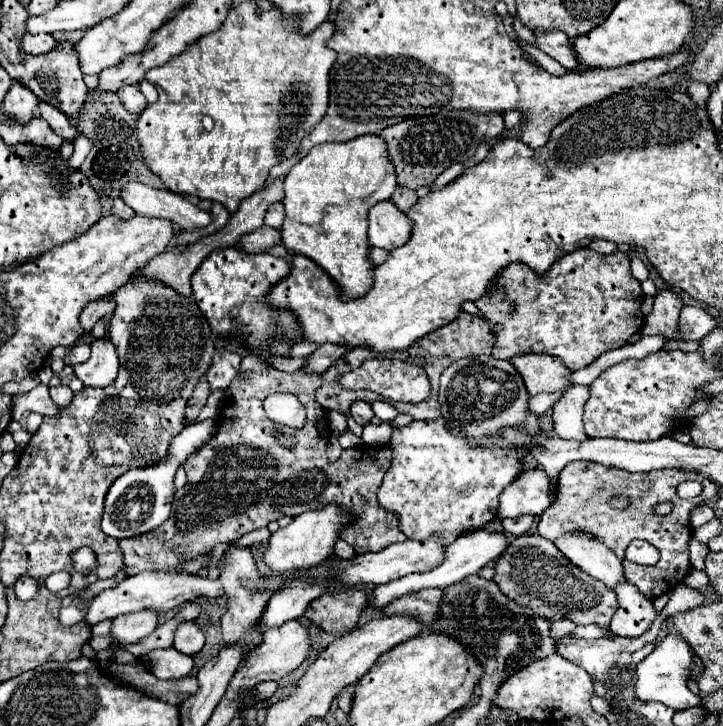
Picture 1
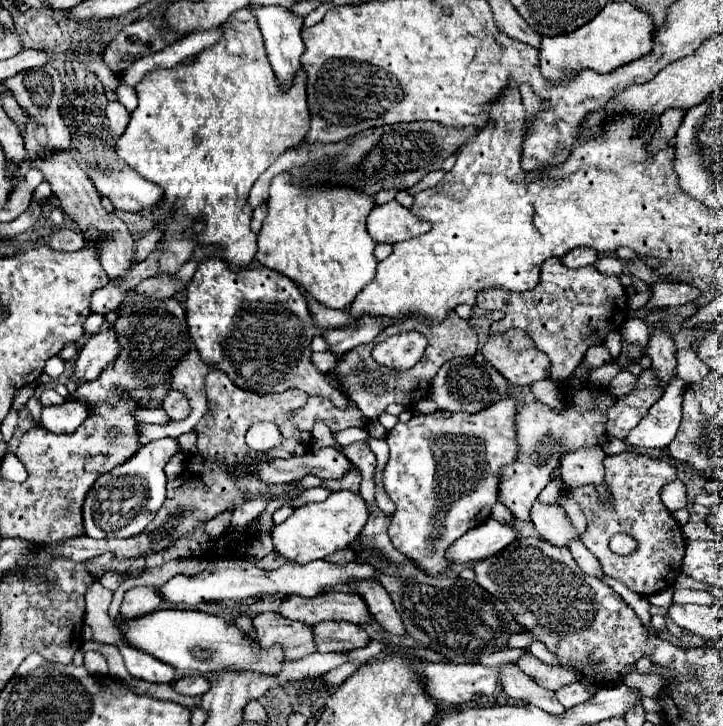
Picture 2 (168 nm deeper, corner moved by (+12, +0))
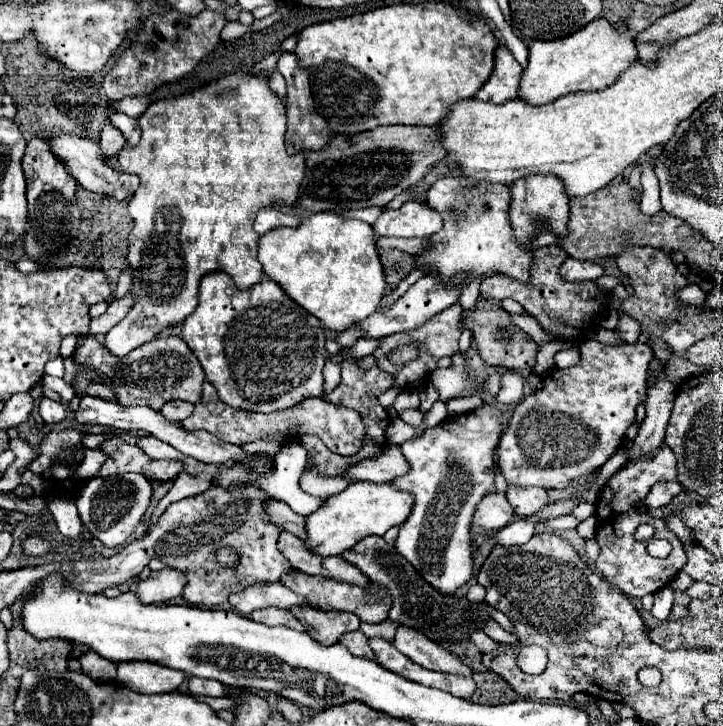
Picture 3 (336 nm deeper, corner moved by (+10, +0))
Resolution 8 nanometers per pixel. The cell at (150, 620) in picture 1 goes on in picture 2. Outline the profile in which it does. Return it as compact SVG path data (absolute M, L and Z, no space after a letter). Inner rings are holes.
M136 586L130 588L124 594L122 606L120 606L120 622L128 622L140 616L146 616L148 612L154 612L160 606L160 596L156 596L156 588L146 588L146 586Z

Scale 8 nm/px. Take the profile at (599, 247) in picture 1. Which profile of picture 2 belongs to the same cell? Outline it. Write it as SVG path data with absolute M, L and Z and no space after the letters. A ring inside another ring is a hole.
M580 246L580 248L574 248L570 250L562 262L568 266L568 268L580 268L580 266L588 266L588 264L594 264L598 260L598 252L594 248L588 248L588 246Z

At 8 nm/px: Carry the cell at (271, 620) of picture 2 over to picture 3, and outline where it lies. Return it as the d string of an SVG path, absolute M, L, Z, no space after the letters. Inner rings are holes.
M294 606L291 612L320 644L336 644L344 632L354 632L360 626L360 618L344 610L324 612L308 606Z

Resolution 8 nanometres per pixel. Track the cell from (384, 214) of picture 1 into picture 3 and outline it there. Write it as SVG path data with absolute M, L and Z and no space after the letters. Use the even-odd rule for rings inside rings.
M406 202L400 210L384 210L374 224L378 236L424 238L440 232L444 226L442 216L422 202Z

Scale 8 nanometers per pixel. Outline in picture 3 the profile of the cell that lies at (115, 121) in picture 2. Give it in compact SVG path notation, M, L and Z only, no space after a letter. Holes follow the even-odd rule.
M112 124L104 126L100 132L100 156L104 160L110 160L112 156L118 156L118 152L124 148L124 136L120 130L116 130Z

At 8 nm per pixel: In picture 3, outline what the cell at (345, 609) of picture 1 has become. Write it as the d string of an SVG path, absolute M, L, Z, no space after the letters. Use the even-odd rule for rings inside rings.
M356 630L356 632L346 632L346 636L342 636L340 640L342 646L346 646L354 656L362 656L362 658L372 658L372 648L368 646L368 638Z

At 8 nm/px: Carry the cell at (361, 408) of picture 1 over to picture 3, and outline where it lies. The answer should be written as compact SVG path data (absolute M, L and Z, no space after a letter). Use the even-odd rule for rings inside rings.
M206 274L200 284L200 304L182 322L182 338L200 360L204 372L208 372L206 380L218 390L220 400L232 408L268 414L274 410L292 408L304 398L322 396L322 368L326 362L326 334L322 324L318 318L310 316L304 308L290 300L272 280L262 280L254 288L242 292L228 274Z

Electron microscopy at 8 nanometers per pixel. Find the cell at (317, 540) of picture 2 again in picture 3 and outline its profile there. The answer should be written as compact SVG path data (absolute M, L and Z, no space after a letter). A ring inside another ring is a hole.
M354 482L344 492L330 496L326 504L308 516L308 540L306 548L322 556L338 556L350 550L362 538L384 536L392 526L404 524L414 506L414 496L410 492L398 490L394 484L376 482Z

